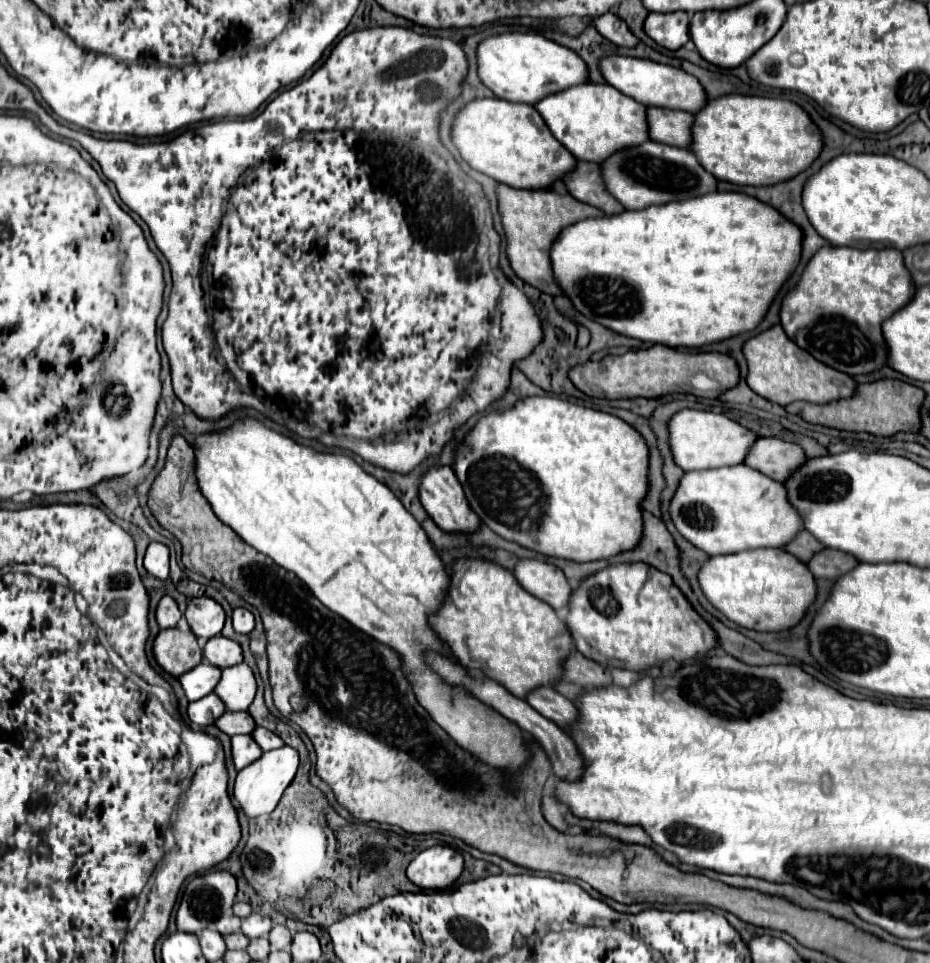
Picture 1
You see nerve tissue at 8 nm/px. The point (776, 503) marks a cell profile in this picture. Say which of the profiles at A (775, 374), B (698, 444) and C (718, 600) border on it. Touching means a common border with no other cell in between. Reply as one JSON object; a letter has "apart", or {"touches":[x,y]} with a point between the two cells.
{"A":"apart","B":{"touches":[714,467]},"C":{"touches":[748,549]}}

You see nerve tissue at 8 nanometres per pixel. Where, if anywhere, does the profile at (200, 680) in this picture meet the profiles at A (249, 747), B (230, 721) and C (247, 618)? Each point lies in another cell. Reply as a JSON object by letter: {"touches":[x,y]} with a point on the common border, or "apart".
{"A":"apart","B":"apart","C":"apart"}

